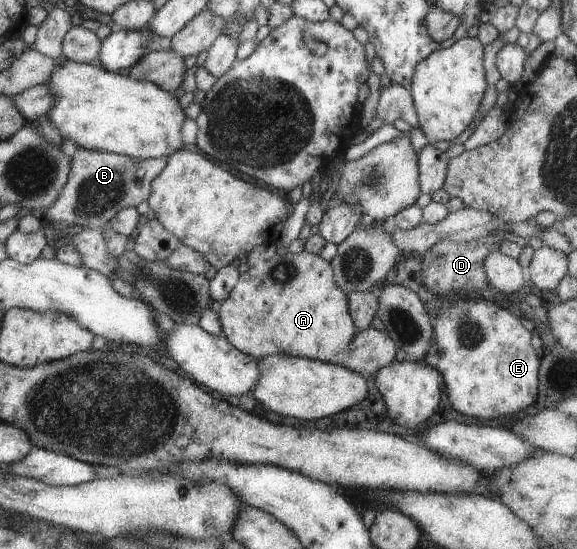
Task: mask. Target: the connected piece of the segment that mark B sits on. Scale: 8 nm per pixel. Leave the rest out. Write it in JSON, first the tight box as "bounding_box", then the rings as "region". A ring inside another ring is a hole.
{"bounding_box":[43,148,168,237],"region":[[[77,148],[72,155],[70,174],[58,200],[43,213],[43,225],[50,237],[79,225],[85,230],[101,230],[119,210],[135,208],[150,196],[153,178],[164,168],[168,157],[134,158],[99,150]]]}

